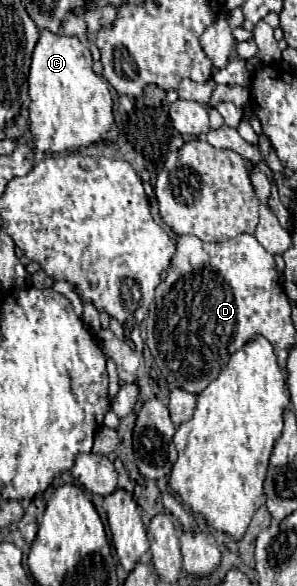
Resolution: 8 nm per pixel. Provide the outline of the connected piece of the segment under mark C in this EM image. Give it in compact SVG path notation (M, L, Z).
M41 32L29 70L29 130L35 148L43 154L79 150L99 142L113 144L119 130L113 116L113 98L107 82L91 70L91 52L75 38Z

